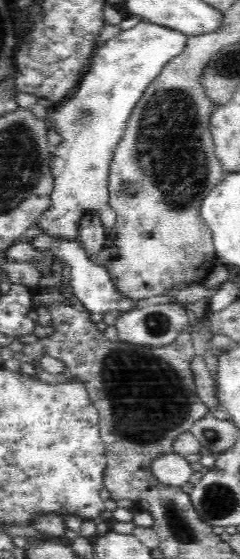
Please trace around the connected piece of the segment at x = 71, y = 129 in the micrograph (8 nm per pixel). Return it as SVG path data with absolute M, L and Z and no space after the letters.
M144 21L127 30L121 29L117 36L105 41L95 52L79 88L63 104L56 106L58 112L50 119L63 141L53 148L53 154L57 156L53 164L55 184L52 199L55 207L49 209L37 224L44 232L77 235L75 222L89 208L98 210L105 227L116 225L117 211L108 201L113 150L145 86L161 72L169 58L181 54L187 40L188 36L178 30Z

